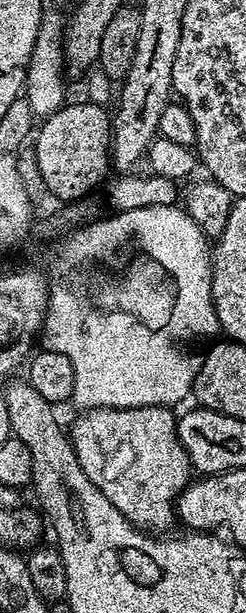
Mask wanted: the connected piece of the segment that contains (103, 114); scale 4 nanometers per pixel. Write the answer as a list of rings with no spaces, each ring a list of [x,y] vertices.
[[[90,101],[71,103],[59,107],[52,115],[46,116],[38,124],[33,139],[33,148],[37,157],[41,177],[45,179],[50,194],[63,201],[79,201],[92,194],[91,190],[107,175],[111,163],[111,115],[106,106]]]

